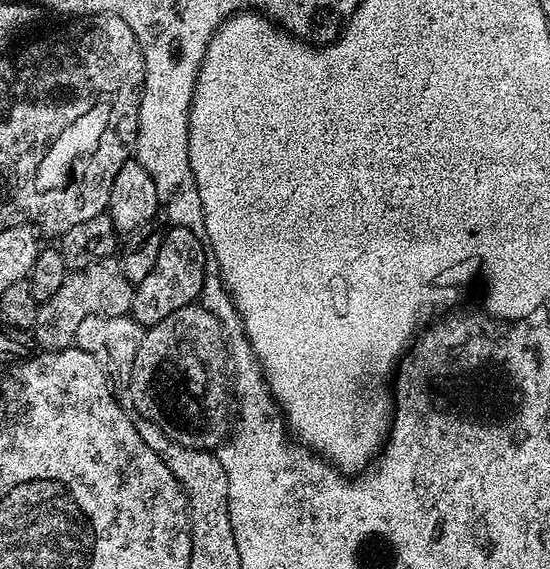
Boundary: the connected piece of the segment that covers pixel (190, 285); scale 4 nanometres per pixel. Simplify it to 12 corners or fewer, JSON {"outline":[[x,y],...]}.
{"outline":[[166,228],[155,267],[134,288],[131,316],[148,327],[205,289],[198,230]]}

